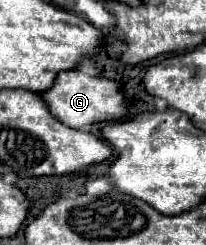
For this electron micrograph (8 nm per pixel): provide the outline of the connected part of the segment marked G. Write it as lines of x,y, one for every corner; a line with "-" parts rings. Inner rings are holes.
79,69
61,71
55,77
53,87
43,91
43,95
39,95
39,97
43,97
49,111
59,121
63,121
67,127
73,127
73,129
81,129
83,125
91,125
91,123
99,123
99,121
121,119
125,115
125,99
121,95
119,87
111,79
89,77
89,75
81,73

